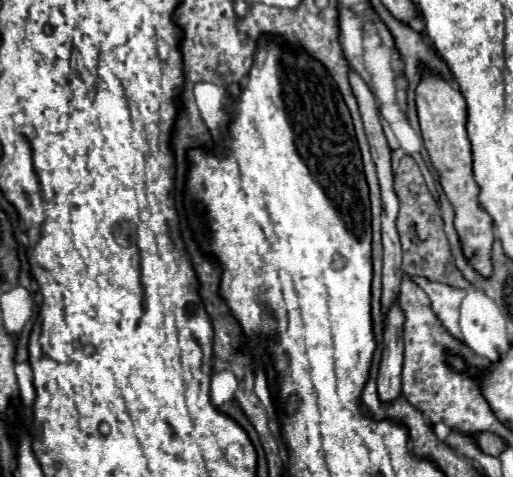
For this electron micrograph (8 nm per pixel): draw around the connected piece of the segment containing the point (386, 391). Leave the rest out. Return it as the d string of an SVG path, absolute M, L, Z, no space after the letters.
M398 301L390 307L384 321L384 351L378 373L378 397L392 401L402 393L400 373L404 361L404 311Z

